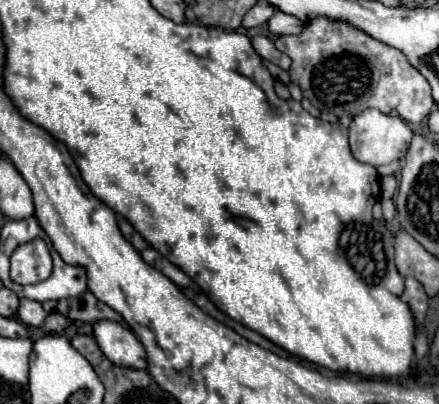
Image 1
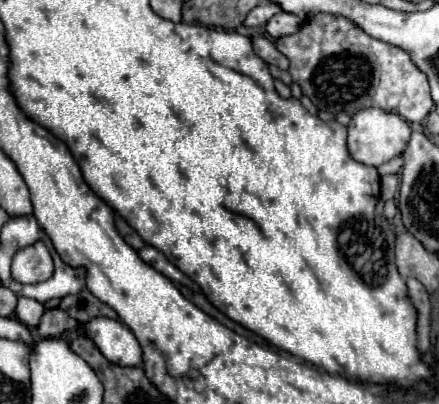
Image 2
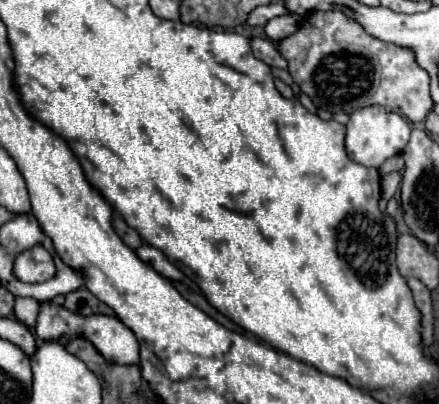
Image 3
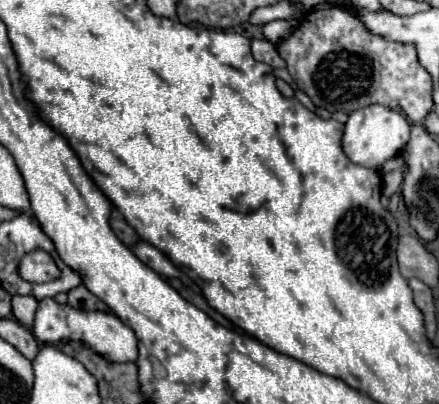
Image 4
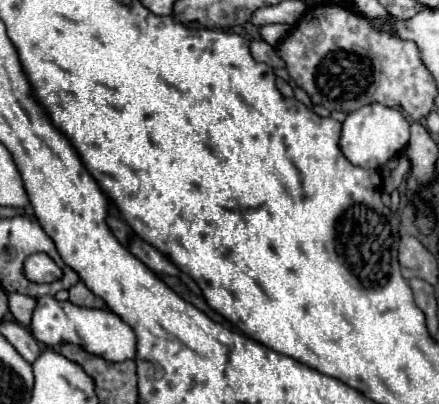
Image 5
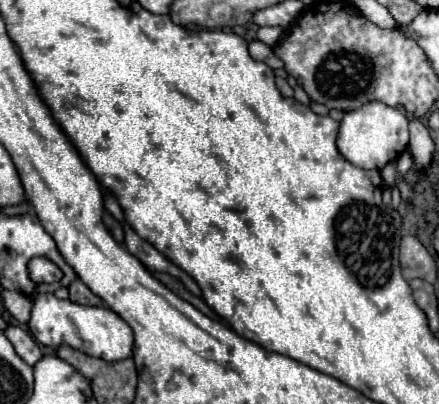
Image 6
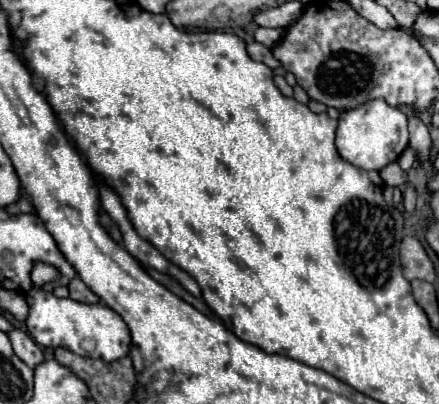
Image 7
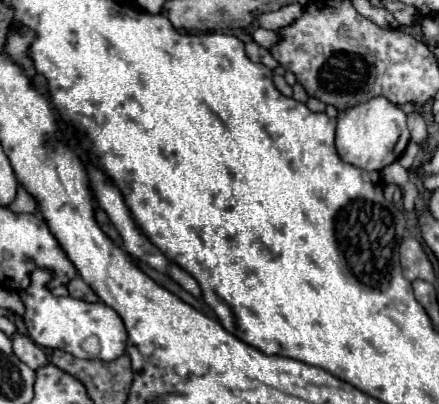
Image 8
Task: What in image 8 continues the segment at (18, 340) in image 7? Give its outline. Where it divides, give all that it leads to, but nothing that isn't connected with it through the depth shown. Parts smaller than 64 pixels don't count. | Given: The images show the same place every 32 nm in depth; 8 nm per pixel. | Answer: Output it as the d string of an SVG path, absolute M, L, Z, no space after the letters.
M16 332L16 334L12 336L12 342L14 342L14 354L16 354L26 366L30 366L32 370L36 370L36 368L48 364L48 358L46 358L44 350L42 350L38 344L34 344L28 336Z

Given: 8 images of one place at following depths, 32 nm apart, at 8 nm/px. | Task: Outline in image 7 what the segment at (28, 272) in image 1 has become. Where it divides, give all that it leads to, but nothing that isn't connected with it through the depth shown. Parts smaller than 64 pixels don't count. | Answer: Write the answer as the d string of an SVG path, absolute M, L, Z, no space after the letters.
M34 262L31 272L31 280L34 282L32 292L28 292L28 304L30 314L26 318L26 326L30 336L46 348L68 348L80 356L92 356L102 358L106 362L120 360L130 354L130 330L124 324L124 320L112 312L108 306L102 304L82 304L70 298L56 298L50 292L44 292L42 286L54 282L60 278L60 272L46 264L46 262Z

